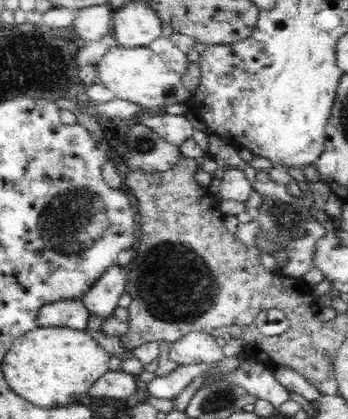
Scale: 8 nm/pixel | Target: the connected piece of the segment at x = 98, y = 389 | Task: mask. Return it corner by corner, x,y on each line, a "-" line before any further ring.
108,370
90,387
88,394
92,397
111,397
126,399
138,389
138,377
125,371

